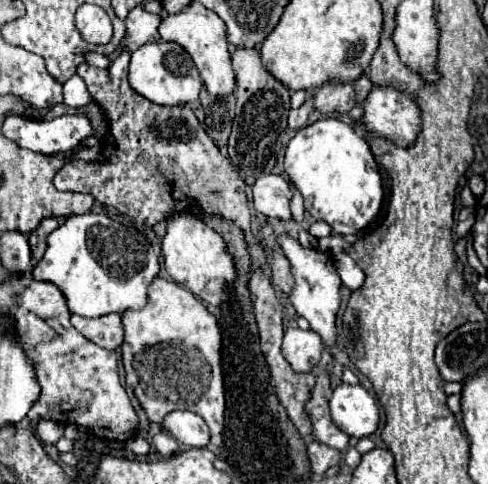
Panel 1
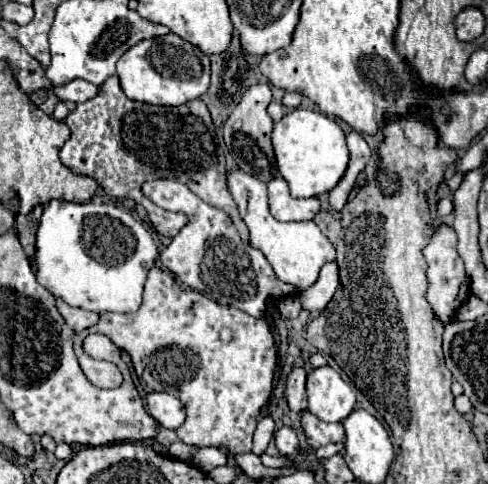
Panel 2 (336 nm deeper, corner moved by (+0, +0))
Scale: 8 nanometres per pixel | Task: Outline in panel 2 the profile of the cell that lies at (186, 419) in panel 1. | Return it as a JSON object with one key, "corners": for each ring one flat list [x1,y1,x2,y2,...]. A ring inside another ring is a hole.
{"corners":[[167,392,147,394,147,410,163,428,169,428,169,430,177,430,185,422,183,404]]}

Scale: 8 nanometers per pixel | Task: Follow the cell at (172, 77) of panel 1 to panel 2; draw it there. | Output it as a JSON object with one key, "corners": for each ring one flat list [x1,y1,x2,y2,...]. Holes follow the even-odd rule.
{"corners":[[171,32,135,44,117,62,117,76,125,96,157,106,181,106,199,98,209,88,209,74,209,56]]}

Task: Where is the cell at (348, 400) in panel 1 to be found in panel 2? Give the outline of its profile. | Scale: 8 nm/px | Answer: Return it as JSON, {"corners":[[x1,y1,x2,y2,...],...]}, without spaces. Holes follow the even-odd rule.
{"corners":[[331,366,311,368,307,372,309,412,323,422,341,422,355,408,351,386]]}

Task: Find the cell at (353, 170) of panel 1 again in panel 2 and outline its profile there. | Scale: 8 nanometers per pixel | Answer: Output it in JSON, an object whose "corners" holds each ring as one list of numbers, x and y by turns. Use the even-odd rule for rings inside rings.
{"corners":[[303,108,287,112,279,122,275,122,271,142,277,158,277,168,287,180,293,198,311,198,333,190,347,168,349,150,345,144,345,134,333,118,327,118,321,112]]}

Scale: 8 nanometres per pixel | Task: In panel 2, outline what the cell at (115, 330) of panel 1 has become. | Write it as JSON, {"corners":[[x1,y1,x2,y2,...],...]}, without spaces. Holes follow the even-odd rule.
{"corners":[[61,298,57,300,57,308,59,308,61,316,65,318,67,326,71,326,75,332,85,330,99,320,99,316,95,312,89,312,89,310,83,310,83,308,73,308,73,306,65,304]]}

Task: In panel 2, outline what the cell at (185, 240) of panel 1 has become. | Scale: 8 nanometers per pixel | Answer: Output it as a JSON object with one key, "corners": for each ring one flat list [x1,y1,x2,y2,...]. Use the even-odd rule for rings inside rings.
{"corners":[[151,180,143,184,143,194,161,208,183,212,189,220,171,240,171,244,161,252,161,264,189,288,203,292,223,306,239,308,255,318,263,316,263,308,269,296,295,294,295,286,279,282,259,250,241,242,229,216,223,210,205,204,185,184,177,180]]}

